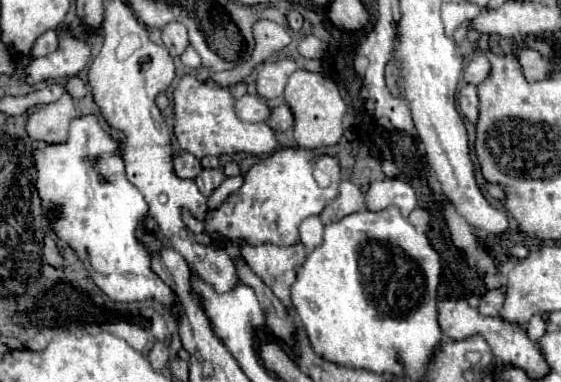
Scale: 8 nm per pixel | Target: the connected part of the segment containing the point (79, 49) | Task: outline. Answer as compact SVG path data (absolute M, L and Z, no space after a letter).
M64 25L58 33L58 49L46 57L32 57L24 67L26 83L36 85L46 79L74 77L82 69L86 69L92 55L92 45L86 39L78 39Z

